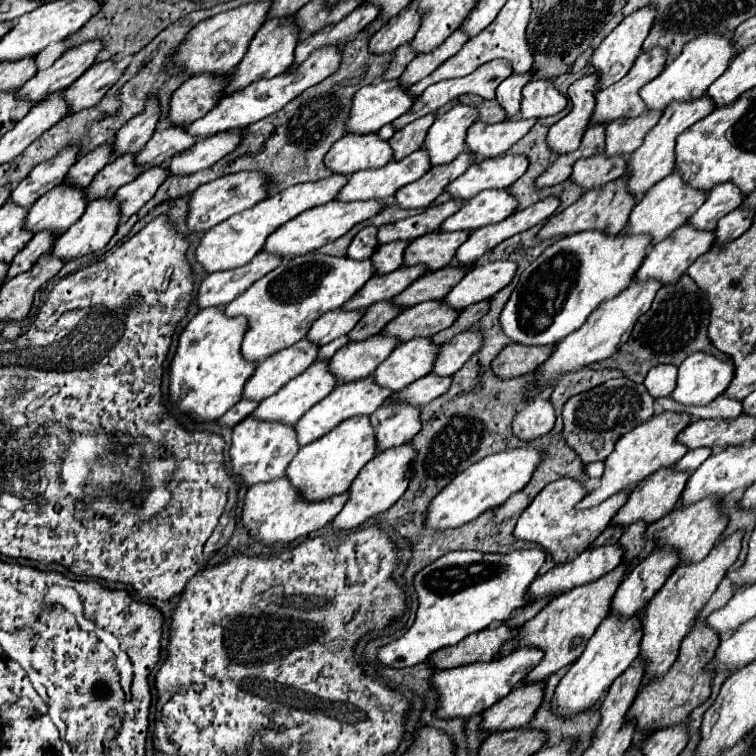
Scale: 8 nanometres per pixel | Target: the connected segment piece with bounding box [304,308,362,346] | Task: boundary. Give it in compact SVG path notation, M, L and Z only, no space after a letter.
M340 308L332 310L332 312L320 316L312 324L310 332L304 338L310 340L316 346L324 346L324 344L328 344L328 342L332 342L332 340L348 334L356 326L356 322L360 320L360 316L362 316L362 312L344 314L344 310L340 310Z

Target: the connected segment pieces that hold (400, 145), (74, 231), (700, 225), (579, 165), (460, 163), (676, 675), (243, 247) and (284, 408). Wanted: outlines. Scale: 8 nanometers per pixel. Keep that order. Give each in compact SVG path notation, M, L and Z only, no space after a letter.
M428 114L428 116L422 116L422 118L414 120L414 122L410 122L402 130L396 130L394 136L388 140L388 144L394 150L394 160L402 160L408 154L420 150L422 144L424 144L426 132L428 132L428 128L432 126L434 120L436 120L436 116Z
M94 200L86 212L60 238L56 238L50 254L68 262L102 250L114 236L118 226L118 206L114 200Z
M732 184L716 186L716 190L708 192L706 202L694 212L688 224L694 226L696 230L714 230L716 222L734 208L738 208L742 200L744 194L740 194L740 190L736 190Z
M604 154L592 158L580 158L574 164L570 180L584 192L602 188L606 182L614 182L624 174L624 158L604 158Z
M462 152L448 166L434 166L434 168L430 168L422 178L418 178L416 182L404 186L404 190L398 190L394 194L394 204L404 208L404 210L430 206L432 200L444 192L444 186L448 182L452 182L454 178L464 174L464 170L468 170L472 160L474 160L472 154Z
M698 620L692 632L684 638L676 664L672 664L664 678L656 678L656 682L648 682L648 686L640 688L634 704L626 714L626 720L632 722L638 732L654 732L686 722L690 712L696 706L704 704L710 696L712 674L700 674L700 670L704 670L704 666L710 662L718 644L720 638L716 638L716 634L712 634L712 630L708 630L704 622Z
M332 174L330 178L318 180L318 182L306 182L306 184L296 184L288 190L282 190L262 202L258 202L256 206L230 216L228 220L224 220L222 224L214 226L212 230L208 230L198 248L196 248L196 262L202 266L202 270L206 274L212 272L222 272L222 270L234 270L238 266L248 264L264 246L266 238L282 224L286 224L288 220L292 220L294 216L298 216L300 212L314 208L318 204L326 204L330 200L336 198L336 194L340 192L340 188L348 182L348 176L340 176L340 174Z
M314 362L304 374L296 376L294 380L290 380L286 386L282 386L276 394L272 394L270 398L264 398L258 408L250 414L252 418L258 418L260 422L282 422L282 424L296 424L304 412L308 412L316 402L320 402L324 396L328 396L332 392L332 388L336 386L336 378L332 378L332 374L328 374L328 366L326 362Z

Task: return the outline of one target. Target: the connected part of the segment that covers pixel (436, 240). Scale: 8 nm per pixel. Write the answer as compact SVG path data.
M430 232L408 244L404 250L404 266L424 264L428 272L450 266L460 244L464 244L468 234L464 232Z

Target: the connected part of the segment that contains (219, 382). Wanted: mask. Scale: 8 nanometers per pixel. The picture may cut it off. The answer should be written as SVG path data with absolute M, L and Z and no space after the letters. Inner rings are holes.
M204 308L200 310L182 330L180 338L178 338L178 348L176 354L170 362L170 402L178 406L180 412L188 414L192 418L192 422L210 422L210 420L218 420L228 408L232 408L240 398L242 398L242 388L244 382L252 376L256 364L250 364L242 358L240 354L240 342L246 330L246 322L242 318L226 318L224 316L224 308Z

